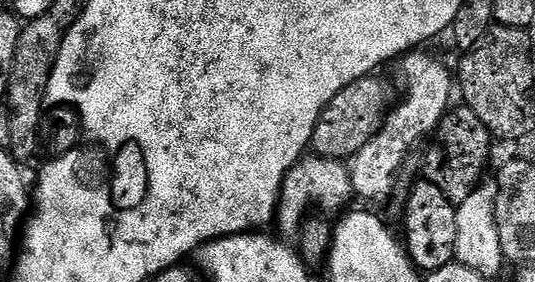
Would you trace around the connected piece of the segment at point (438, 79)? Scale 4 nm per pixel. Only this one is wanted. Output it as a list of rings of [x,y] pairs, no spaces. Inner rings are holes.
[[[419,48],[402,55],[397,66],[399,65],[398,74],[406,85],[406,103],[403,106],[395,105],[379,134],[372,136],[372,140],[349,159],[350,179],[359,199],[388,197],[394,190],[394,181],[397,180],[398,173],[403,173],[408,159],[413,155],[410,153],[437,131],[442,117],[451,109],[450,93],[454,94],[456,90],[452,70],[428,51],[429,49]]]

